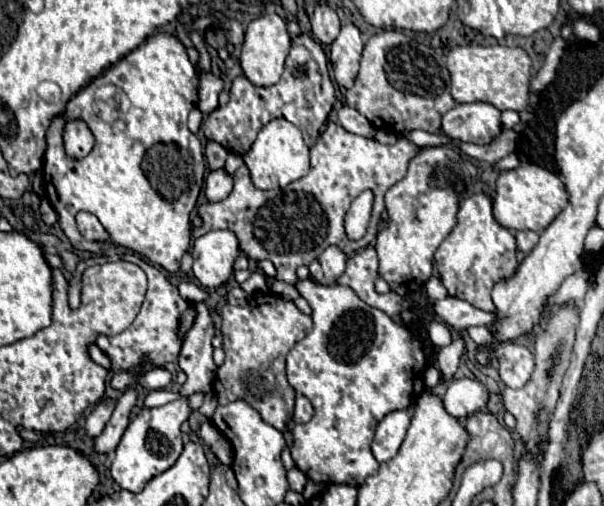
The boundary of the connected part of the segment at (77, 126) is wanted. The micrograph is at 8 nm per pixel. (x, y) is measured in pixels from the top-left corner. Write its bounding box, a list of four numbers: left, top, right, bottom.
[64,122,92,158]

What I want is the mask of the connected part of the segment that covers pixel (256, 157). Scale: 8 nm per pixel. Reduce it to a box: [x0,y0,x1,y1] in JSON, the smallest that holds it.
[244,118,310,190]

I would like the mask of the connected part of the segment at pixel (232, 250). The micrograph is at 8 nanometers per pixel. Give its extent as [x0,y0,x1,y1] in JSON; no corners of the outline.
[194,230,240,288]

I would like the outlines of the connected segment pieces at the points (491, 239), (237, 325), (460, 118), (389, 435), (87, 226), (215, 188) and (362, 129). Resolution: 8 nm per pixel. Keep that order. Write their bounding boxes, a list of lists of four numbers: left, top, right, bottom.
[[436,192,518,312],[212,292,312,430],[442,102,502,144],[372,404,416,462],[76,212,108,242],[206,168,232,202],[338,106,376,138]]

